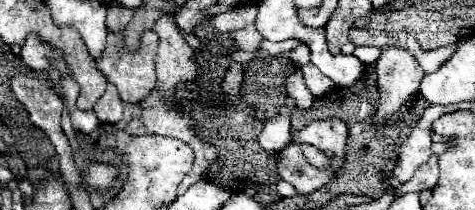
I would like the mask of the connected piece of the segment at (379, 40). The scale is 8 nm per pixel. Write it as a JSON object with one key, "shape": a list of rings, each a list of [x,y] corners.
{"shape":[[[353,28],[349,32],[351,40],[355,44],[363,44],[363,46],[379,46],[379,48],[385,48],[389,44],[389,38],[381,32],[375,32],[371,28]]]}

